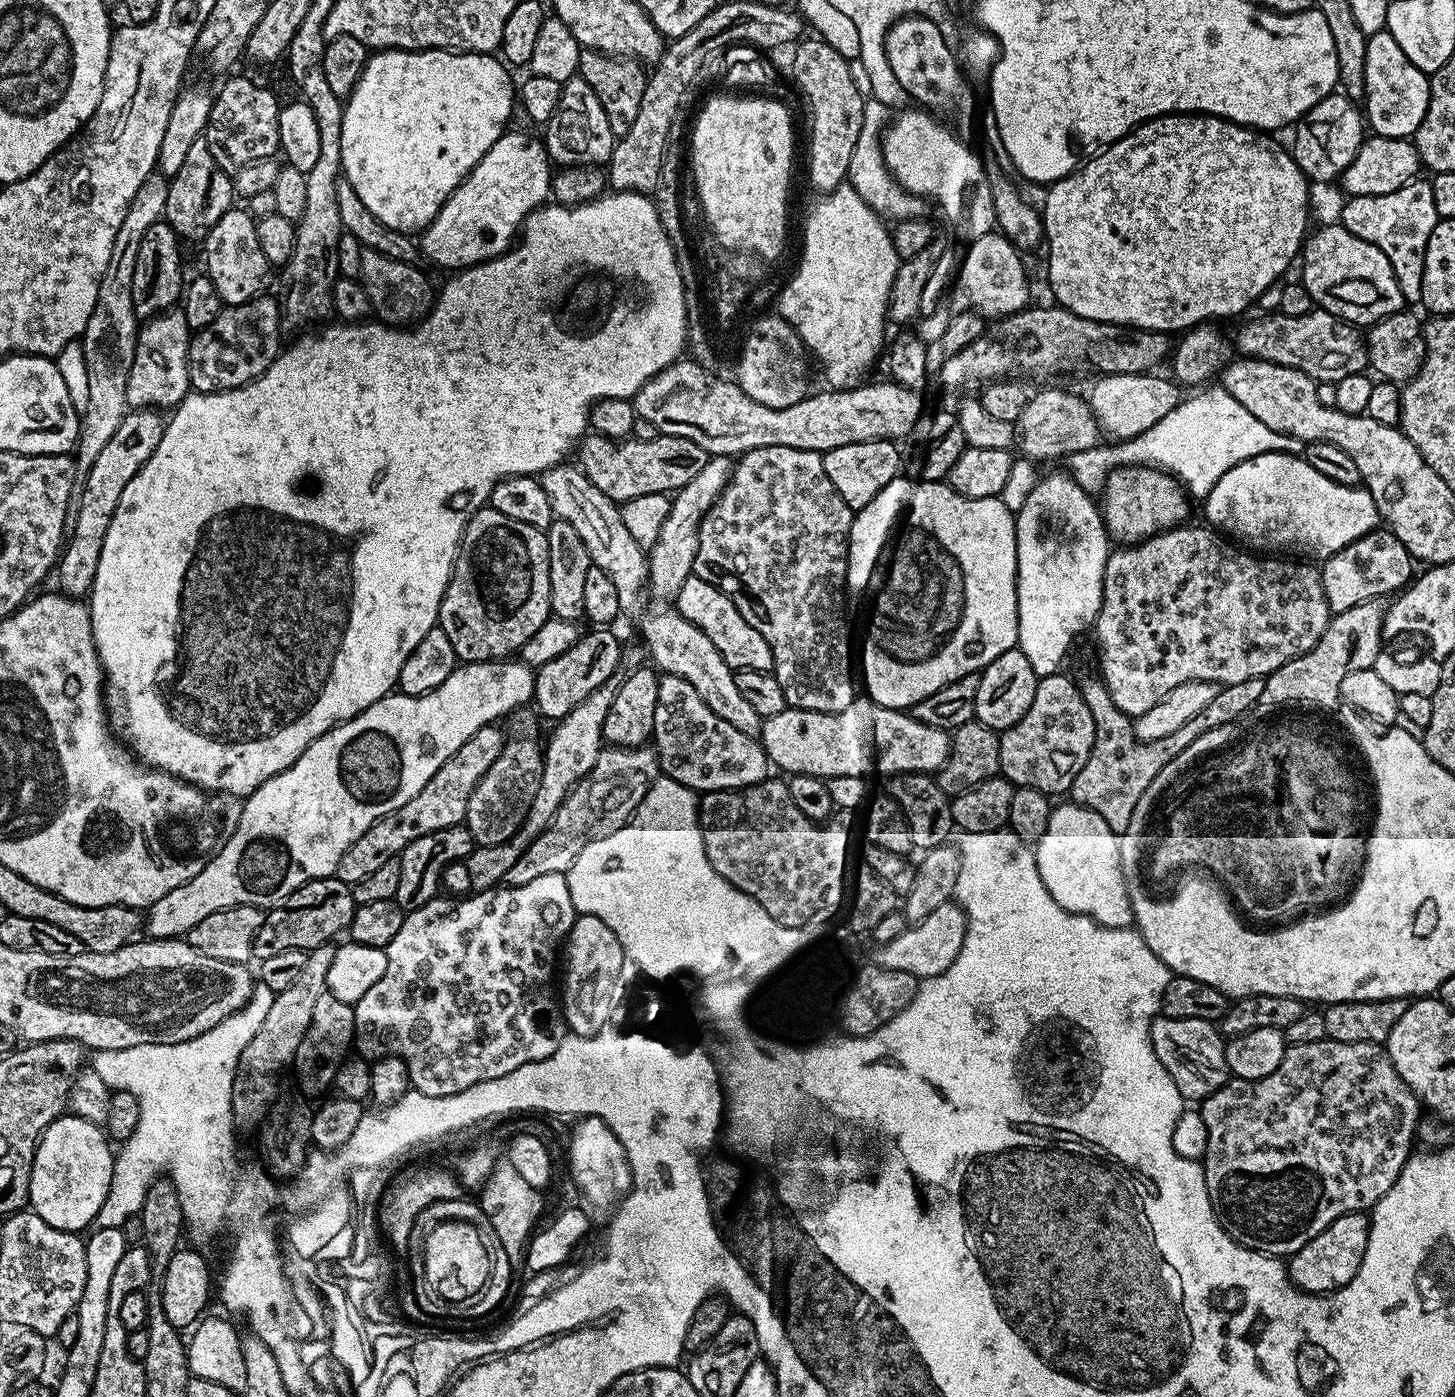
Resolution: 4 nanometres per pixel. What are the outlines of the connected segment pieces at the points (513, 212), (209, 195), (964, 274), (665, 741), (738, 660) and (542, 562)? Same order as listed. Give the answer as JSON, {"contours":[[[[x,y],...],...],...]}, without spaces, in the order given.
{"contours":[[[[505,131],[504,135],[496,139],[494,146],[486,150],[486,154],[477,162],[471,174],[452,191],[436,217],[419,233],[418,247],[421,257],[440,268],[459,270],[473,268],[476,264],[501,256],[517,239],[524,219],[549,199],[552,173],[548,151],[545,150],[544,141],[539,135]]],[[[203,138],[194,142],[178,169],[167,181],[168,193],[163,219],[176,231],[177,237],[188,240],[203,241],[208,231],[234,207],[234,180],[229,173],[214,162],[214,154],[210,154],[208,144]]],[[[993,230],[982,238],[971,241],[967,247],[968,253],[963,253],[960,271],[950,289],[950,299],[945,306],[927,313],[917,321],[916,334],[924,343],[942,338],[949,329],[950,320],[963,313],[975,312],[985,318],[1003,318],[1029,307],[1028,272],[1024,269],[1023,258],[1020,257],[1023,255],[1007,236]]],[[[664,674],[658,679],[650,740],[659,771],[700,794],[748,788],[770,776],[770,761],[759,739],[734,730],[730,722],[718,718],[718,714],[698,698],[694,686],[677,676]]],[[[694,575],[688,576],[675,594],[674,607],[677,612],[682,614],[682,618],[694,622],[694,626],[698,626],[698,630],[702,630],[702,634],[706,634],[706,638],[710,638],[710,642],[714,642],[714,646],[722,654],[722,658],[734,670],[749,668],[759,672],[772,672],[772,651],[770,646],[766,646],[766,638],[762,638],[762,634],[758,634],[758,630],[754,630],[754,626],[750,626],[750,622],[746,622],[746,618],[742,618],[742,614],[738,614],[738,606],[734,606],[734,602],[730,602],[730,598],[726,598],[726,594],[722,594],[722,590],[710,586],[710,582],[702,582],[702,578]]],[[[490,506],[477,508],[464,522],[456,561],[440,602],[438,626],[450,638],[460,662],[487,662],[511,657],[534,636],[538,626],[550,619],[550,582],[548,581],[548,538],[541,529],[526,526]]]]}

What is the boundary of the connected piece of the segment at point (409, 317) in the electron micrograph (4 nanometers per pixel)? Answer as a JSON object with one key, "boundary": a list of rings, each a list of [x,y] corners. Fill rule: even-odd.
{"boundary":[[[363,249],[360,254],[360,284],[366,290],[368,307],[375,319],[389,326],[404,326],[409,322],[419,322],[428,315],[432,307],[434,288],[419,272],[416,264],[398,262],[396,258],[386,258],[386,254],[378,254],[378,250]]]}

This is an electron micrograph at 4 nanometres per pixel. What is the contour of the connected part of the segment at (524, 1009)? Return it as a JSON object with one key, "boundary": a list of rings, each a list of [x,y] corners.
{"boundary":[[[565,873],[542,874],[542,878],[534,878],[534,882],[526,882],[520,886],[497,886],[488,888],[485,892],[472,892],[461,900],[440,900],[433,898],[427,900],[421,908],[413,908],[405,915],[402,930],[394,934],[394,938],[384,949],[386,954],[386,974],[362,994],[360,1001],[354,1005],[356,1009],[355,1039],[364,1043],[363,1051],[376,1052],[372,1054],[391,1054],[400,1056],[408,1067],[408,1079],[415,1091],[427,1096],[449,1096],[458,1094],[478,1082],[486,1082],[490,1078],[502,1078],[518,1066],[538,1062],[550,1058],[554,1050],[564,1041],[566,1025],[561,1001],[552,993],[552,963],[557,963],[558,949],[567,937],[572,923],[578,915],[572,905],[568,878]]]}

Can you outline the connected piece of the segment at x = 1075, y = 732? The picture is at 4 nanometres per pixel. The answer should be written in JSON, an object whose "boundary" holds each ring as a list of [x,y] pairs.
{"boundary":[[[1064,675],[1039,677],[1030,710],[1014,726],[999,733],[1000,772],[1016,786],[1037,788],[1045,794],[1067,793],[1090,758],[1096,723],[1077,681]]]}

